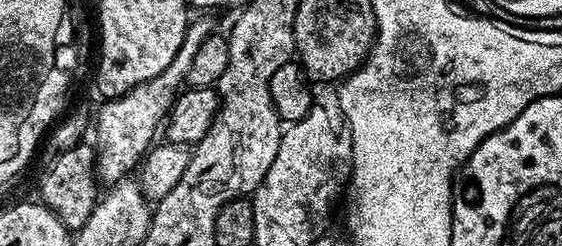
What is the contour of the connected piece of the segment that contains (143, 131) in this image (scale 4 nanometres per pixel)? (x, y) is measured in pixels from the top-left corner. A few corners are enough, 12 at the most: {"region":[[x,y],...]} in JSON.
{"region":[[196,17],[170,64],[97,107],[99,183],[141,163],[213,19]]}

